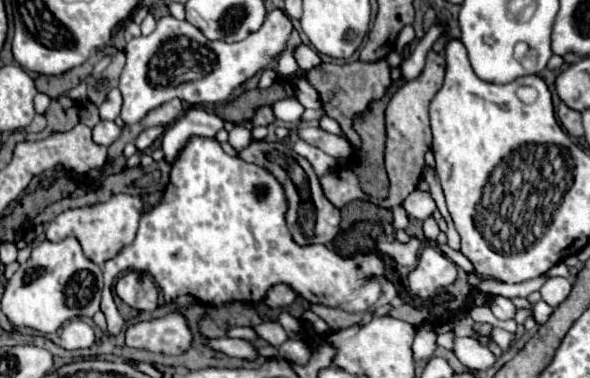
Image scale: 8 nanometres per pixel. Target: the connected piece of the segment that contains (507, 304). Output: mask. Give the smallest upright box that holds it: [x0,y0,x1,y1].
[491,295,517,321]

